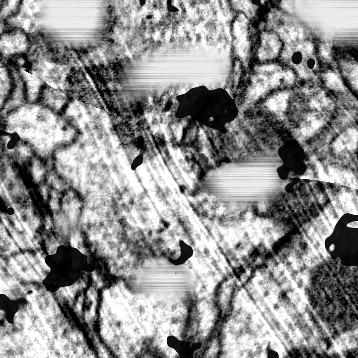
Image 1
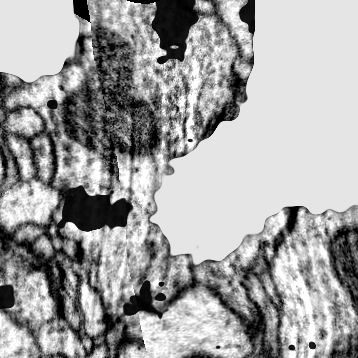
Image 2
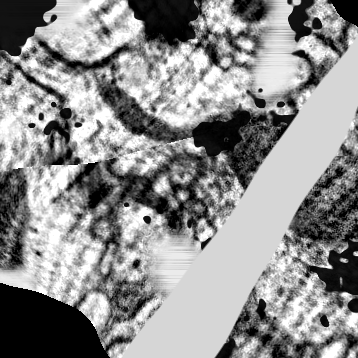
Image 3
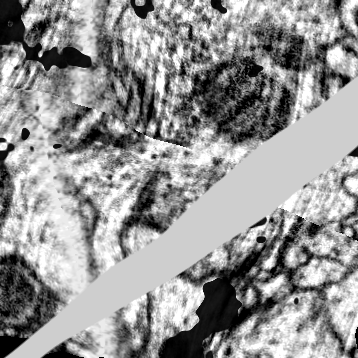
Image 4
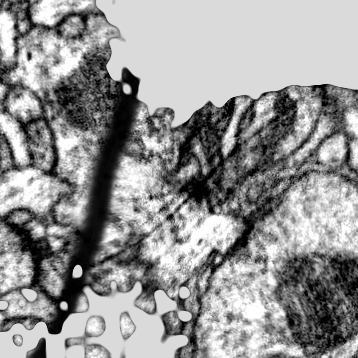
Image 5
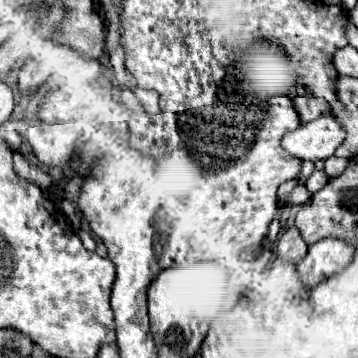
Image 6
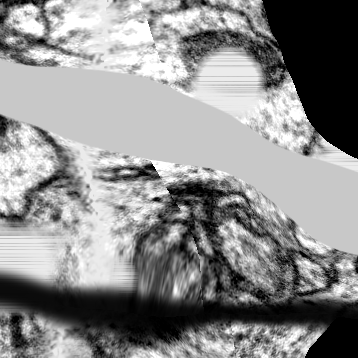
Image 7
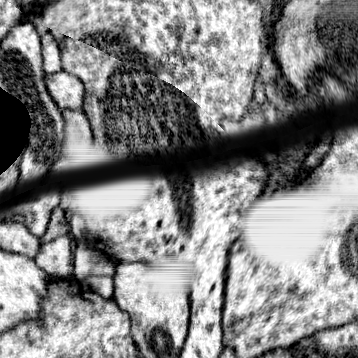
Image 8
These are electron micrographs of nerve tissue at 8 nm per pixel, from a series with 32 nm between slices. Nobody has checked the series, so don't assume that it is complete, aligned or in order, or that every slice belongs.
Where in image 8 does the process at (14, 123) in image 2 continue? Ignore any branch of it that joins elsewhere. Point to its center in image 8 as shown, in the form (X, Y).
(66, 89)

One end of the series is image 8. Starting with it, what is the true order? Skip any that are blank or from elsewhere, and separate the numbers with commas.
8, 3, 6, 7, 4, 1, 5, 2

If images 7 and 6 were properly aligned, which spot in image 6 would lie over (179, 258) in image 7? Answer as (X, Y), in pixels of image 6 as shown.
(135, 140)

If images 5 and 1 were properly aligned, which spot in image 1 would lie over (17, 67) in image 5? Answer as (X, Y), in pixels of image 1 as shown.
(18, 12)

